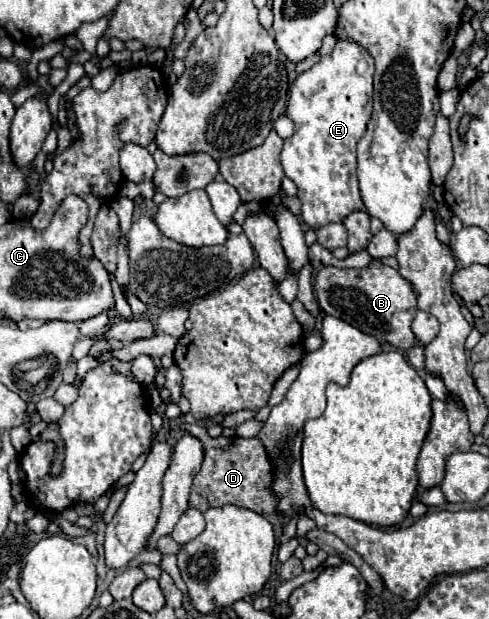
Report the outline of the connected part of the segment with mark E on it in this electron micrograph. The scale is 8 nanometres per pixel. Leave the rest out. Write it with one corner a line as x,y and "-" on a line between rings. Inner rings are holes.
339,40
329,56
297,76
289,90
287,116
295,122
295,134
285,140
281,166
297,186
301,220
317,230
331,222
343,222
349,212
365,210
357,186
357,142
371,118
375,64
367,50
351,40

